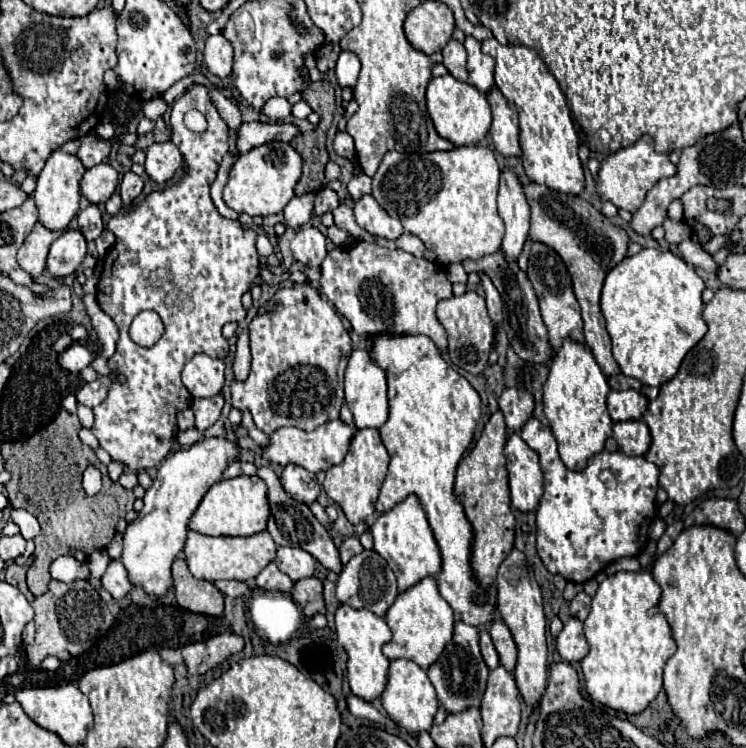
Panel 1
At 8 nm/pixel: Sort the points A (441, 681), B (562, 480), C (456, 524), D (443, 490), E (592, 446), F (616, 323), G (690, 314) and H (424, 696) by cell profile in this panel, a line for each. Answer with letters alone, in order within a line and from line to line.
A
B
C D
E
F G
H

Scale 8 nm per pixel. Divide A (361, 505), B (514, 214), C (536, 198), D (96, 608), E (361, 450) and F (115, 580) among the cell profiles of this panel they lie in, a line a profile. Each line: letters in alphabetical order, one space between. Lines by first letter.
A E
B
C
D
F

